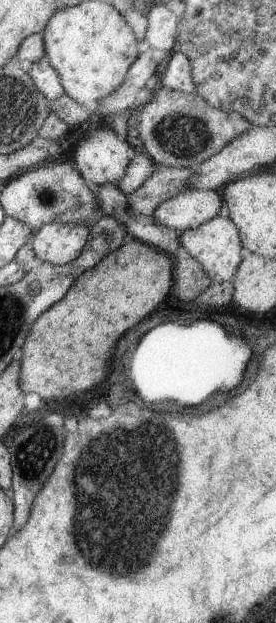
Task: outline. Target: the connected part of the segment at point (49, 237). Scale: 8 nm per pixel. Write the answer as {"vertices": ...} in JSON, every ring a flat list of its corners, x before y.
{"vertices":[[52,222,33,233,32,247,37,262,63,266,77,258,87,239,90,227,87,224]]}

